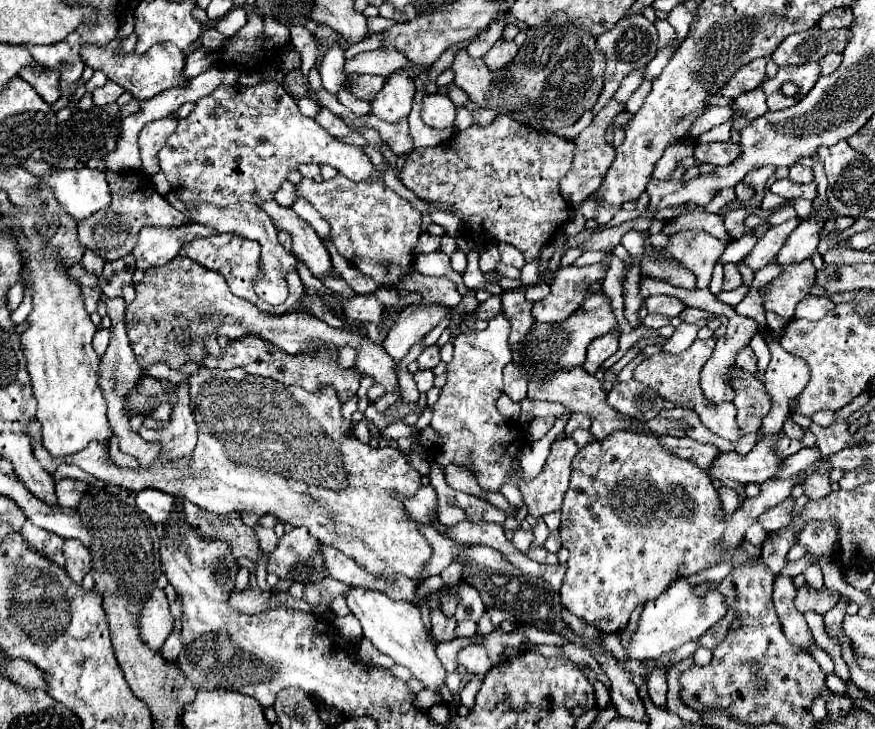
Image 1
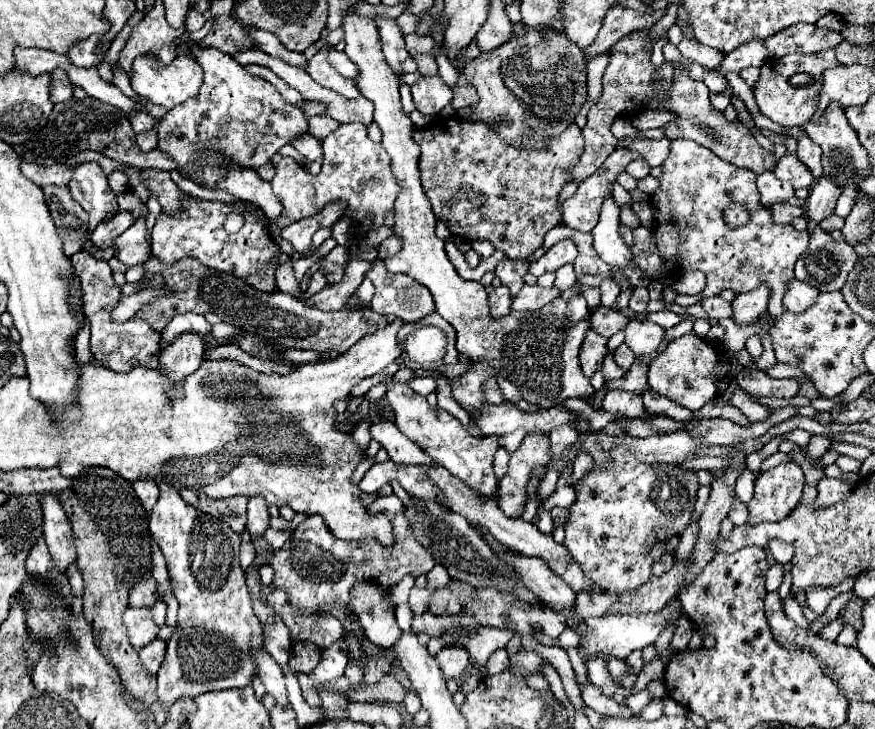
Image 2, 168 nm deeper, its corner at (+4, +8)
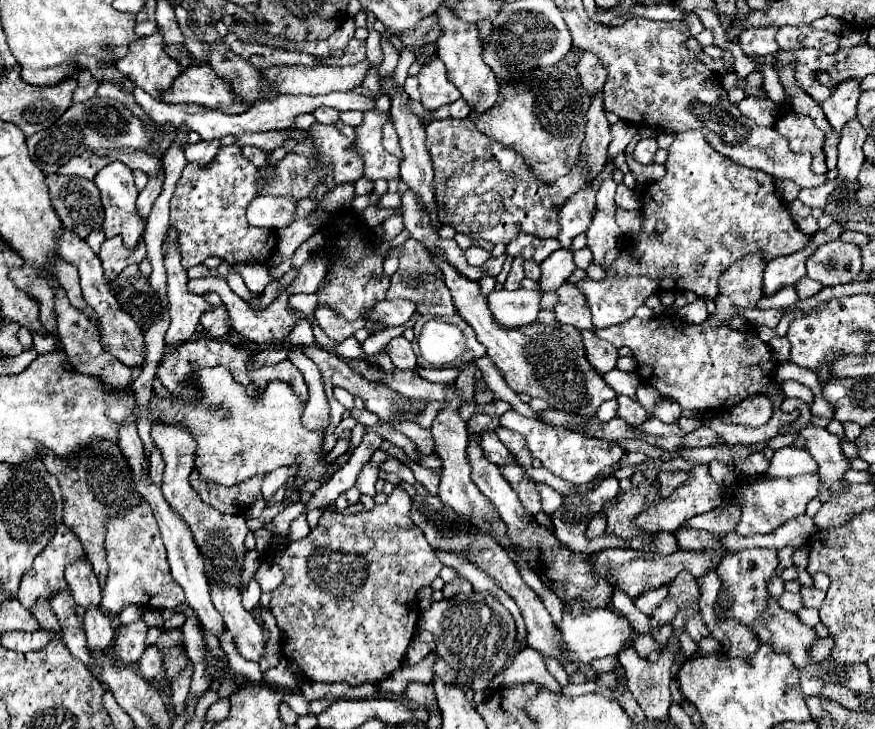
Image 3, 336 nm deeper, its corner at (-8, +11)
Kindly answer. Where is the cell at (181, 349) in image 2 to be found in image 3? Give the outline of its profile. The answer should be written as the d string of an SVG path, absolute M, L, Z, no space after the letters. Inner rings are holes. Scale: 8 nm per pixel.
M214 308L212 312L206 312L200 318L200 324L204 326L208 338L220 338L220 336L224 336L228 332L226 320L228 320L226 308Z

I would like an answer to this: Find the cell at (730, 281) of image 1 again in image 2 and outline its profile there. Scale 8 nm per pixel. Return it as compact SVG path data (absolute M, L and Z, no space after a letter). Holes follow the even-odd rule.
M676 139L670 143L670 155L662 163L658 181L660 187L654 191L650 203L654 207L654 233L664 273L672 275L678 271L678 265L684 271L702 271L706 275L702 299L718 295L722 289L745 293L764 281L772 289L768 311L780 317L786 311L782 295L788 281L794 279L796 259L808 247L808 233L788 225L780 227L772 221L770 209L760 205L756 173L722 161L694 141ZM730 203L738 203L750 211L746 225L728 227L724 209Z

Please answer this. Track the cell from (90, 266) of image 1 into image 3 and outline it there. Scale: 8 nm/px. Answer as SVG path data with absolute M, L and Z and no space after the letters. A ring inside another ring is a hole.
M162 178L160 180L150 180L148 186L138 194L138 200L136 200L136 208L138 208L138 214L140 218L148 218L150 210L152 210L152 204L156 200L156 196L160 194L162 190Z

